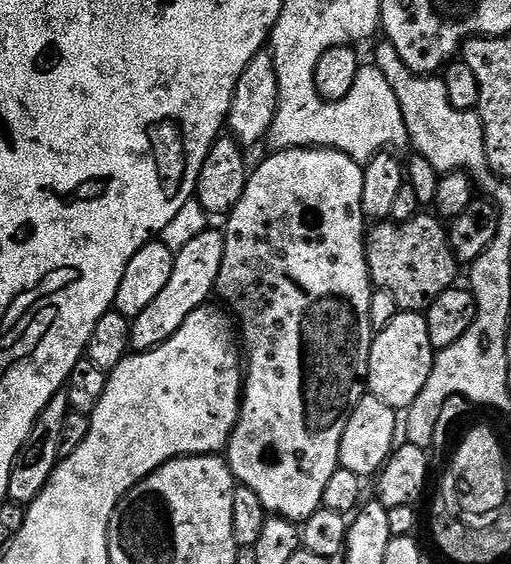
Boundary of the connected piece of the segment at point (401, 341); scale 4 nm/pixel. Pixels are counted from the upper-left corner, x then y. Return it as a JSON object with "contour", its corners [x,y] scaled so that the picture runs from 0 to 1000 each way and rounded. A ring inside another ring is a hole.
{"contour":[[[785,551],[748,587],[736,589],[722,621],[720,699],[742,704],[759,722],[798,725],[828,697],[843,654],[851,624],[843,612],[843,590],[836,590],[830,557],[814,551]]]}

